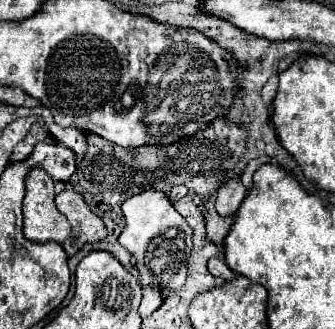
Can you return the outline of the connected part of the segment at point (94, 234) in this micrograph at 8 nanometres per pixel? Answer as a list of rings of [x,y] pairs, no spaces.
[[[64,189],[56,197],[56,205],[58,205],[58,211],[62,215],[66,215],[66,219],[72,225],[72,233],[70,233],[68,241],[62,245],[68,257],[76,255],[76,251],[82,249],[82,245],[102,241],[108,235],[102,219],[96,217],[88,209],[88,205],[84,203],[84,197],[80,193],[76,193],[74,189]]]

